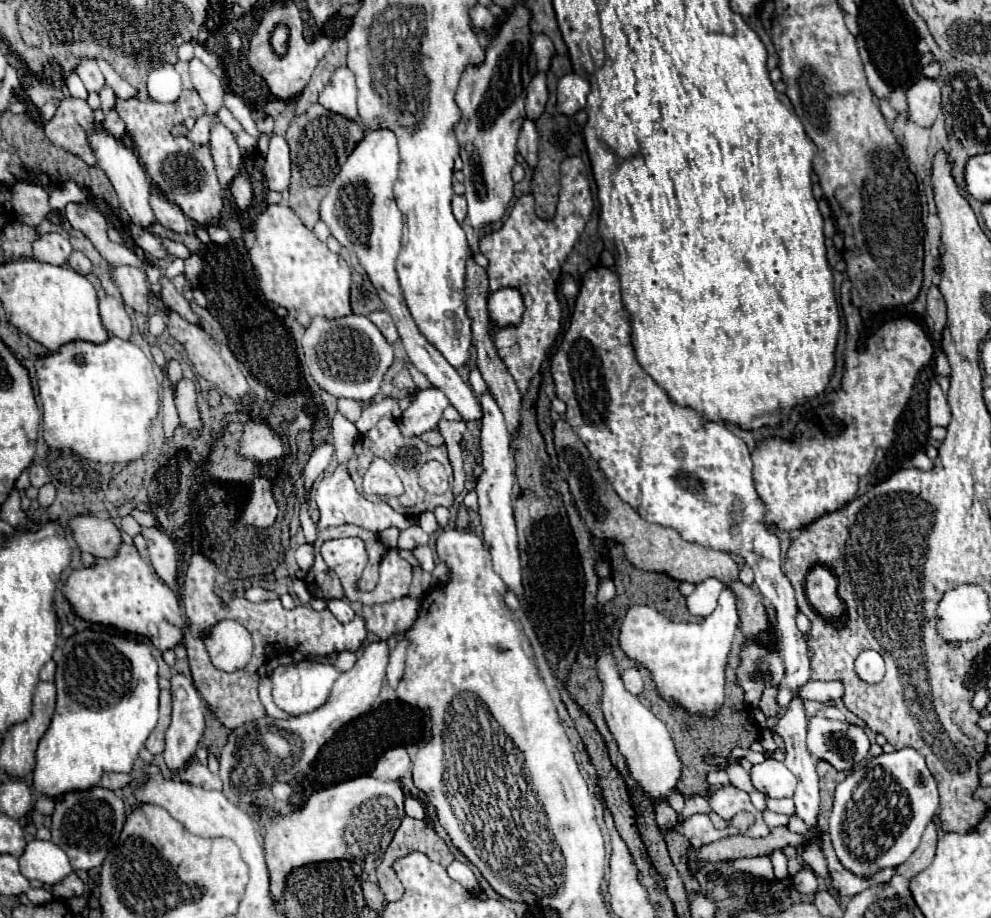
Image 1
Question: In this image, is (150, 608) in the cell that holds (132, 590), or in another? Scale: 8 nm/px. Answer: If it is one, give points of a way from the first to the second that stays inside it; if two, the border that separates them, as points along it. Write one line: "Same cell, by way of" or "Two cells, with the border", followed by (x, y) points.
Same cell, by way of (144, 597)

